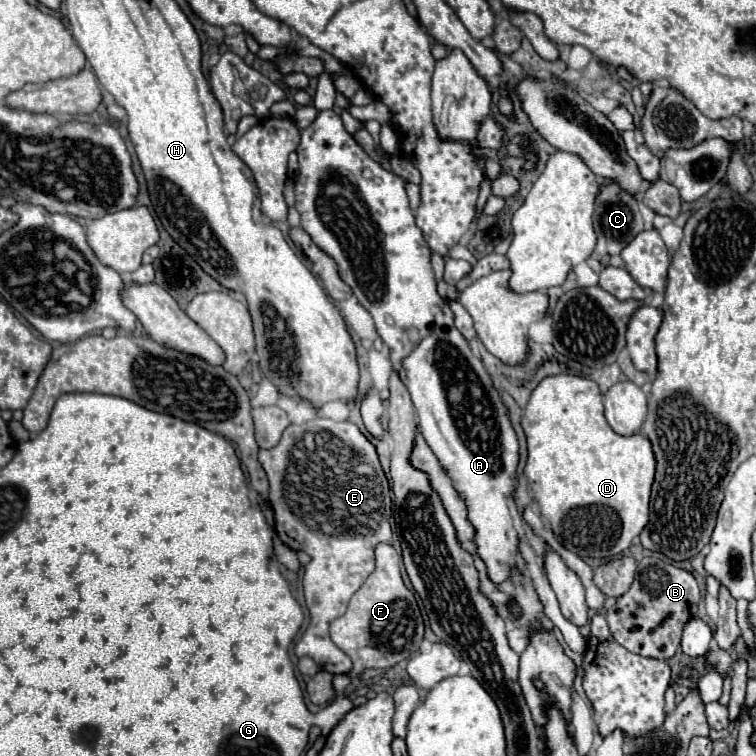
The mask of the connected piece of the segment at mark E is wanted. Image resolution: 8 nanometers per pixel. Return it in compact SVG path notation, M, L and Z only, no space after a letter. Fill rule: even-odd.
M318 417L318 419L312 419L312 421L302 423L302 425L290 425L290 427L284 431L284 435L282 435L282 439L280 439L280 443L278 443L276 447L272 447L272 449L260 449L258 461L260 461L260 465L264 467L264 471L266 471L266 475L268 475L268 481L270 481L270 497L268 497L268 499L270 499L270 505L272 505L272 509L274 509L276 533L278 533L280 541L282 541L284 545L288 545L290 549L294 549L294 551L306 551L306 553L312 557L312 561L304 567L304 597L306 597L306 607L308 607L308 611L310 611L310 623L308 623L308 627L306 627L302 639L296 643L294 653L296 653L298 657L312 657L322 669L326 669L326 671L332 673L332 675L348 673L348 671L352 669L352 661L350 661L350 657L348 657L342 649L338 649L338 647L334 645L334 641L332 641L330 635L328 635L328 625L330 625L330 621L334 621L336 617L342 617L342 615L346 613L346 605L348 605L350 597L362 587L362 583L366 581L366 577L374 571L374 547L376 547L378 543L382 543L382 541L390 541L390 539L392 539L392 529L390 529L390 523L388 523L388 519L390 519L390 507L392 507L390 487L388 487L388 479L386 479L384 471L382 471L382 465L380 465L376 447L362 435L362 431L360 431L354 423L350 423L350 421L338 423L338 421L332 421L332 419L322 419L322 417Z

